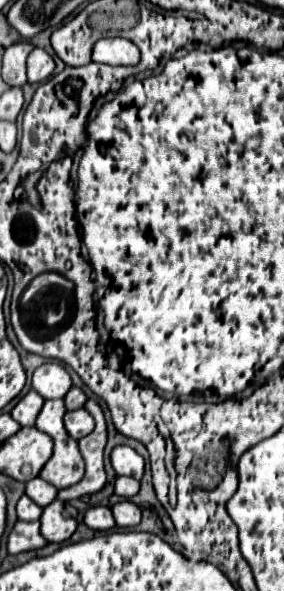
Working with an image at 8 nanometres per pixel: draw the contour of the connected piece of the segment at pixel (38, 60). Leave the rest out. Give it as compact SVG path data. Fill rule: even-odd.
M34 48L28 56L28 82L42 82L46 78L50 78L54 72L54 60L52 56L42 50L42 48Z

